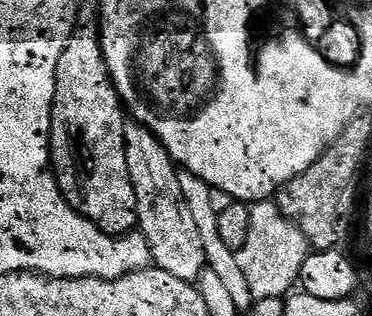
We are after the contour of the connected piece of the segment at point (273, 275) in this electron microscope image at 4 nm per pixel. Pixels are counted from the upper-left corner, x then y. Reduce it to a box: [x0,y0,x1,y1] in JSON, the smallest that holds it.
[238,201,310,300]

